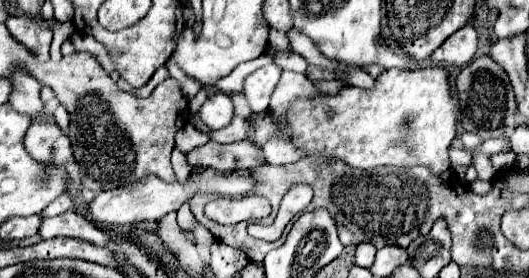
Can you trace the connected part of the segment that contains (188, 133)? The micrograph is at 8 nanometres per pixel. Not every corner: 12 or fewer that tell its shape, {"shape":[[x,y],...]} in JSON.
{"shape":[[188,123],[176,133],[175,147],[187,154],[208,135]]}

